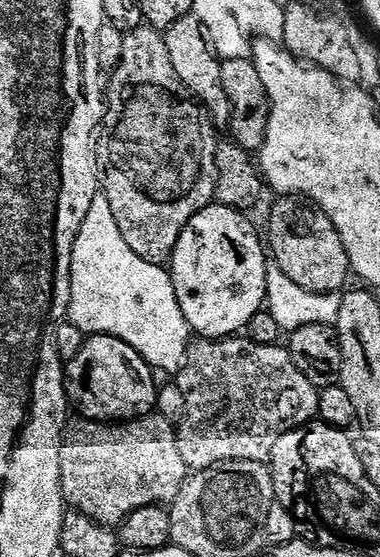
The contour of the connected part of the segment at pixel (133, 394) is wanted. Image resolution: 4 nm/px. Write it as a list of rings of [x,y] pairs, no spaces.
[[[90,335],[65,366],[66,399],[73,412],[75,409],[90,421],[134,423],[149,418],[146,416],[157,410],[159,386],[154,385],[153,375],[150,364],[132,347],[128,347],[128,343],[115,337]]]

